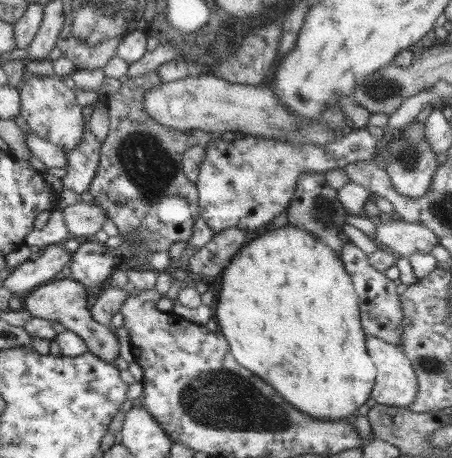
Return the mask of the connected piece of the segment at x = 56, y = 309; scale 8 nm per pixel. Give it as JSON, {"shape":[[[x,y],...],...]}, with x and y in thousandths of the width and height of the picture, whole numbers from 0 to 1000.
{"shape":[[[157,603],[146,607],[126,605],[100,622],[62,638],[58,651],[53,651],[53,670],[49,672],[62,677],[73,692],[93,694],[111,703],[133,703],[144,721],[164,725],[190,749],[195,769],[257,797],[254,786],[265,777],[259,731],[254,723],[243,723],[235,710],[226,710],[226,705],[204,694],[204,683],[190,670],[195,668],[190,633],[175,618],[159,611]]]}

